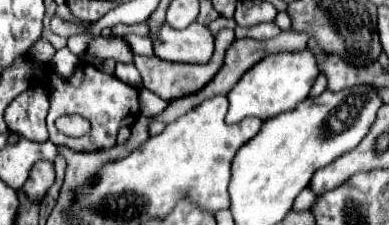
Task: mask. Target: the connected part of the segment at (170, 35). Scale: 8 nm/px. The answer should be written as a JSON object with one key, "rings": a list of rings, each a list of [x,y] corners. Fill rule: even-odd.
{"rings":[[[163,23],[153,37],[155,57],[175,63],[205,63],[213,55],[213,35],[205,25],[173,29]]]}

